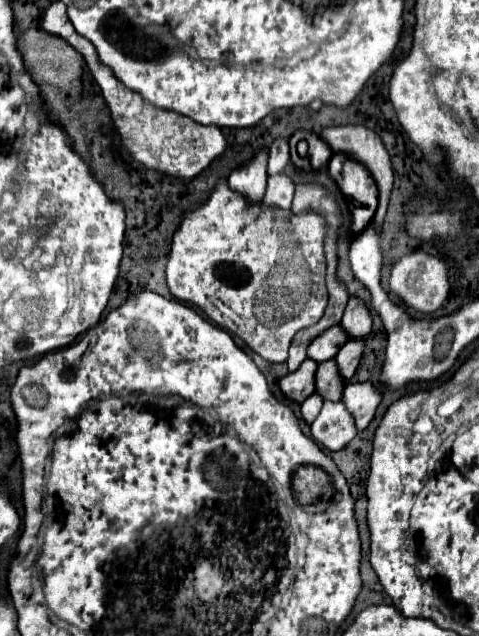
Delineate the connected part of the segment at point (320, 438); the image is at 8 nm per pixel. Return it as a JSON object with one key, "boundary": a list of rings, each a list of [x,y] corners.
{"boundary":[[[325,402],[319,416],[311,424],[311,436],[317,444],[331,452],[343,450],[357,434],[353,416],[343,408],[343,402]]]}

